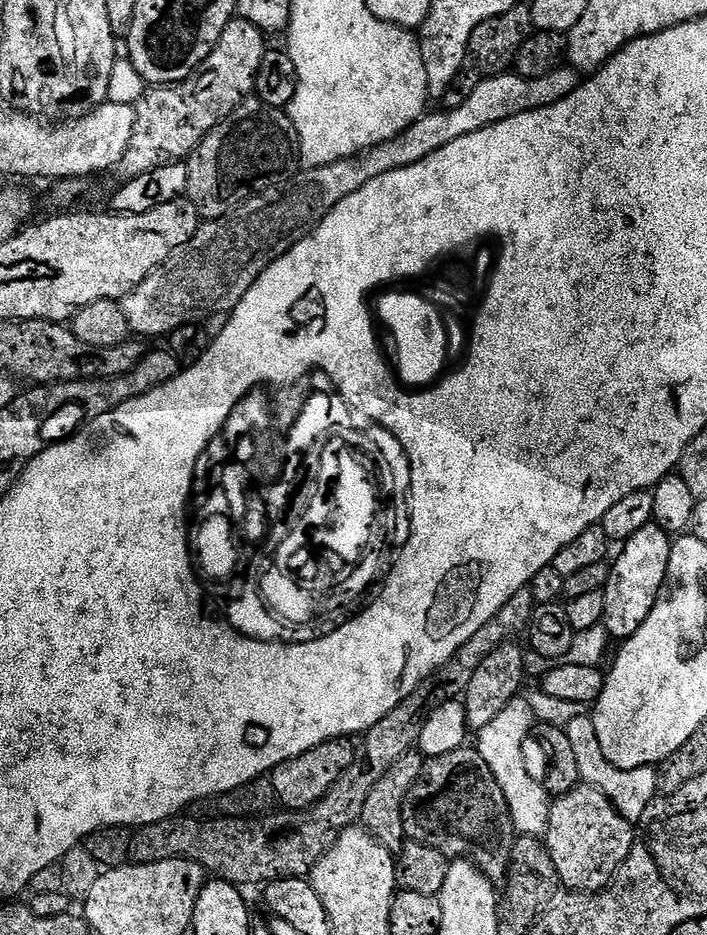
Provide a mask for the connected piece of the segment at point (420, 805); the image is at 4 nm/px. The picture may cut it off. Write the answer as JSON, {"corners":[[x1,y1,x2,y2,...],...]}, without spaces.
{"corners":[[479,751,474,753,474,794,436,794,436,792,412,792,408,801,408,829,403,835,411,843,425,844,438,850,449,861,471,858,481,872,507,873,512,863,512,848,518,833,506,798]]}

